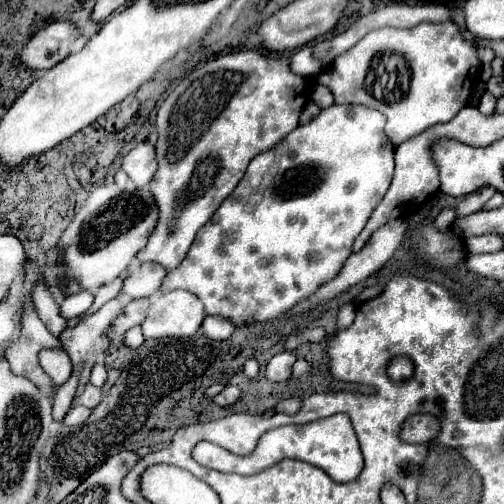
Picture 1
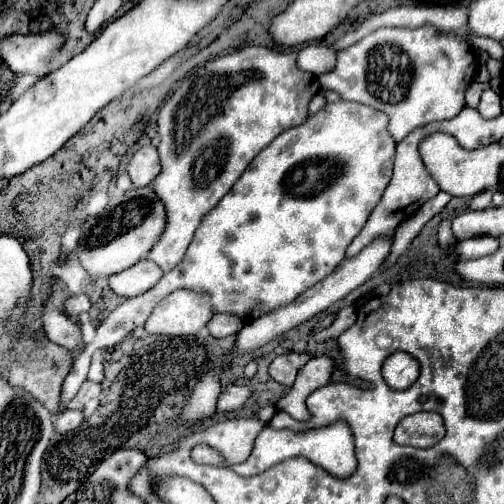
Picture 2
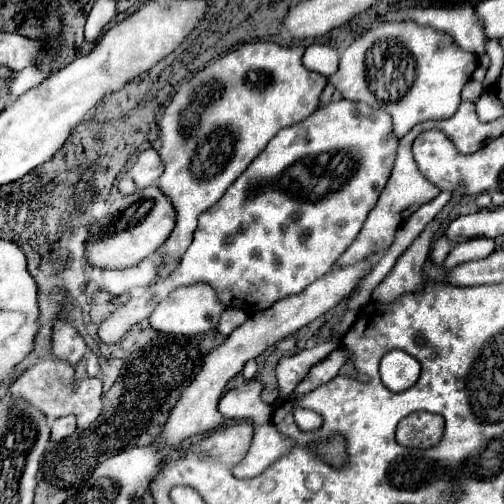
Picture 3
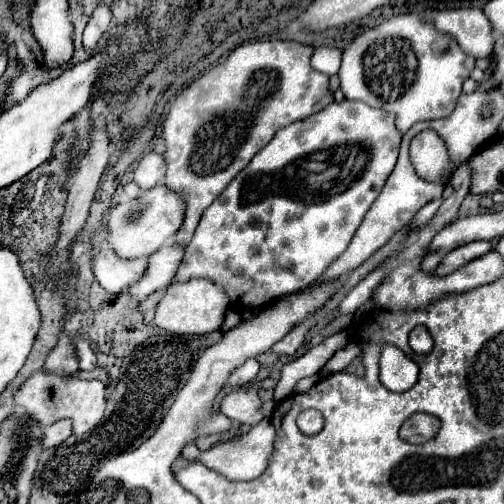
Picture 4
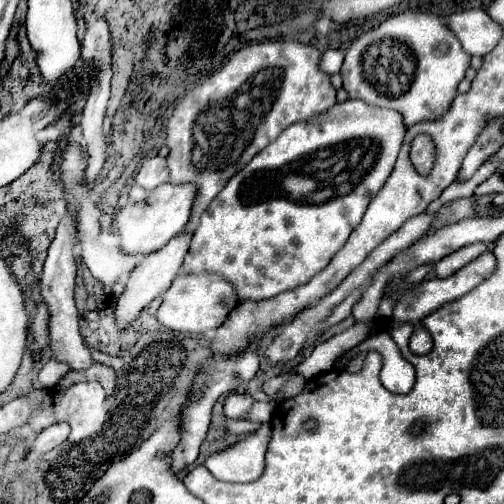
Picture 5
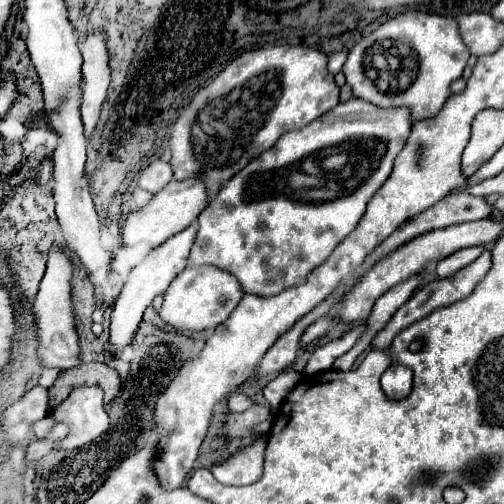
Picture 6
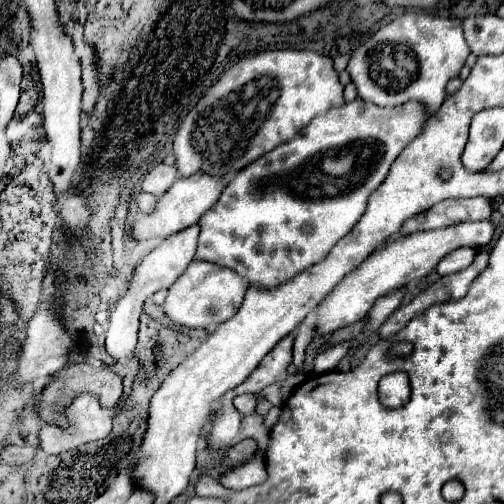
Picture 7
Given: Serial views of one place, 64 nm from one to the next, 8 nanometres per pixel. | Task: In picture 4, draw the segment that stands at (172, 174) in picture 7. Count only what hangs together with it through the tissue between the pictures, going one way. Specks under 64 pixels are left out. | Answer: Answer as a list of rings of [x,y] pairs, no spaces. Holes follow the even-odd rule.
[[[148,152],[138,162],[132,178],[142,190],[148,190],[148,188],[154,188],[156,184],[160,184],[164,180],[164,172],[166,172],[164,158],[156,152]]]

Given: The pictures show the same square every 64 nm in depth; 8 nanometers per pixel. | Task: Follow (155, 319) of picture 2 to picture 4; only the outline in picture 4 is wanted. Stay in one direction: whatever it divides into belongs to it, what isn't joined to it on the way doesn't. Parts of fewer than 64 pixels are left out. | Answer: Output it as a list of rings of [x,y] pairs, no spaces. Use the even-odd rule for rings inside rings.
[[[196,278],[184,284],[172,284],[168,288],[164,298],[156,306],[154,324],[174,334],[210,334],[220,328],[228,306],[228,296],[224,296],[222,288],[216,288],[216,284],[212,284],[210,280]]]

